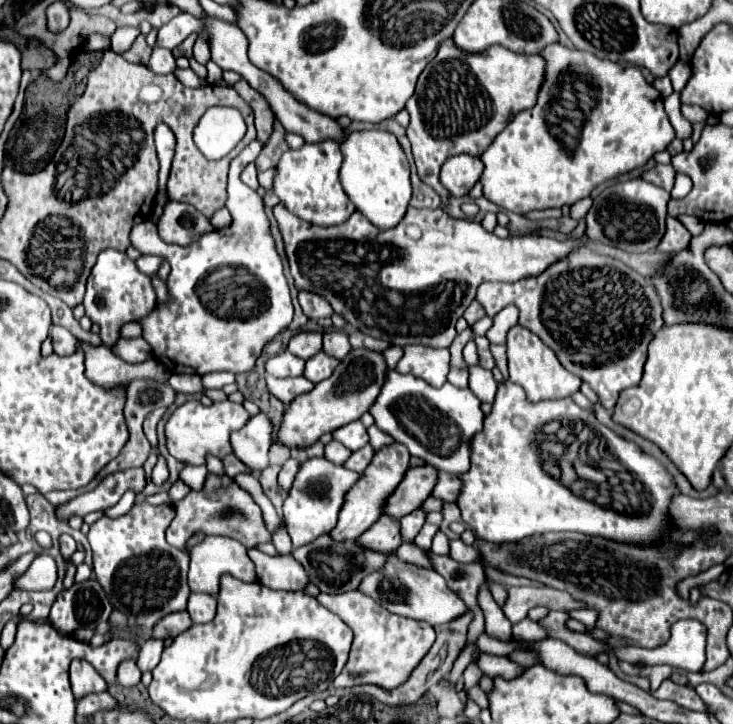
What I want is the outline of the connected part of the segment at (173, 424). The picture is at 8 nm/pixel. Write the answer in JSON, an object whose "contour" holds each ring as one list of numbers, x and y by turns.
{"contour":[[188,400,180,408,176,408,166,422,166,448,176,460,190,466,206,464,206,456,224,458,226,454,232,454,230,434,234,430,240,430,248,422,248,418,250,414,246,412,246,408,230,400,214,402,210,406,204,406,198,400]]}

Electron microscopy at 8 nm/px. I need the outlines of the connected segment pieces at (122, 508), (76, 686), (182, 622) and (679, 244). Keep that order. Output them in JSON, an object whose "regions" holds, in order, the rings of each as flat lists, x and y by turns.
{"regions":[[[132,490,124,493,121,500,113,506,104,511,105,515,110,518,117,518,118,516,126,514,135,503,136,494]],[[84,660,72,662,70,684,72,684,72,692,76,698,82,698,84,694,90,694,90,692,106,690,106,680,100,678,100,674,96,674,96,670,92,666,88,666,88,662,84,662]],[[182,610,182,612,172,612,172,614,166,614,166,616,152,628,152,638,160,638,160,640,164,640,164,638,168,638,168,636,176,638,180,632,188,630,190,626,192,626,192,620,190,620,190,616,188,616,186,610]],[[668,216,666,218,666,234,658,246,658,250,662,254,674,254,674,252,680,252,684,250,688,244,690,244,690,232,678,222,678,218,672,218]]]}

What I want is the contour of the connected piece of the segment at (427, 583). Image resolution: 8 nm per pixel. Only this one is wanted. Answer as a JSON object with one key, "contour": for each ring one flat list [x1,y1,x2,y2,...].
{"contour":[[388,558,388,566,384,566,380,574,372,574,372,578,364,578,360,590,364,594,370,594,380,606,384,606,392,614,412,620,424,620,432,626,448,624,468,612,466,604,446,586,444,578,438,572,416,570,416,566,404,566,404,562,396,562,396,558]]}

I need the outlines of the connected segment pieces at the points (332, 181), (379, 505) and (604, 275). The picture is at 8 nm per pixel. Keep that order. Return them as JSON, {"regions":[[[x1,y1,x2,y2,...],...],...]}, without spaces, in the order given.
{"regions":[[[318,142,316,146,304,144,298,150,288,150,276,164,272,192,298,218,316,226,338,226,356,210,338,182,340,164,342,154,336,142]],[[394,442,390,446,384,446,384,448,374,452,374,458,368,464,368,468,362,472,358,482,344,496,344,506,340,510,338,524,330,532,332,538,336,538,338,542,340,542,340,538,358,538,360,534,364,534,384,514,382,512,384,510,384,502,396,490,400,480,404,478,404,474,408,470,408,460,410,460,408,448,404,444,398,444,398,442]],[[586,248,572,250,564,260,550,264,538,276,524,278,512,284,480,284,476,300,484,306,490,318,494,318,508,304,518,306,520,326,538,334,540,340,556,352,560,364,568,372,582,378,582,382,586,382,598,394,600,404,606,410,614,410,622,390,640,384,648,344,654,338,654,334,664,326,660,296,656,294,652,282,642,278,638,272,634,272,620,260,594,254]]]}

